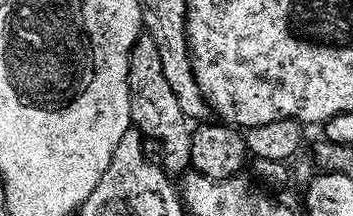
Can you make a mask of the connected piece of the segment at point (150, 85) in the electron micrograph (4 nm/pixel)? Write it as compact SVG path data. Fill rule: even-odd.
M143 35L134 47L130 65L131 82L135 89L133 122L145 138L159 141L164 147L166 153L160 161L164 170L172 177L181 177L191 170L195 162L193 143L196 127L180 105L179 98L164 73L164 52L161 46L161 36Z

